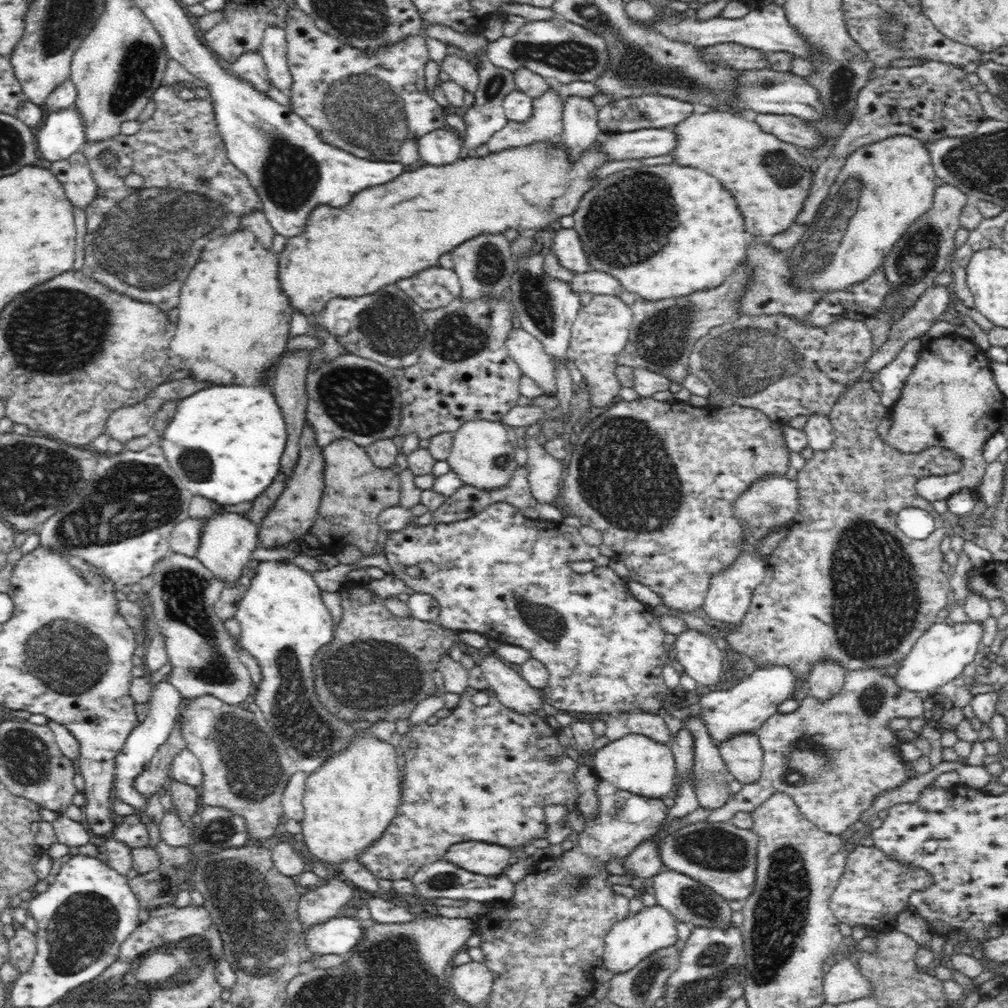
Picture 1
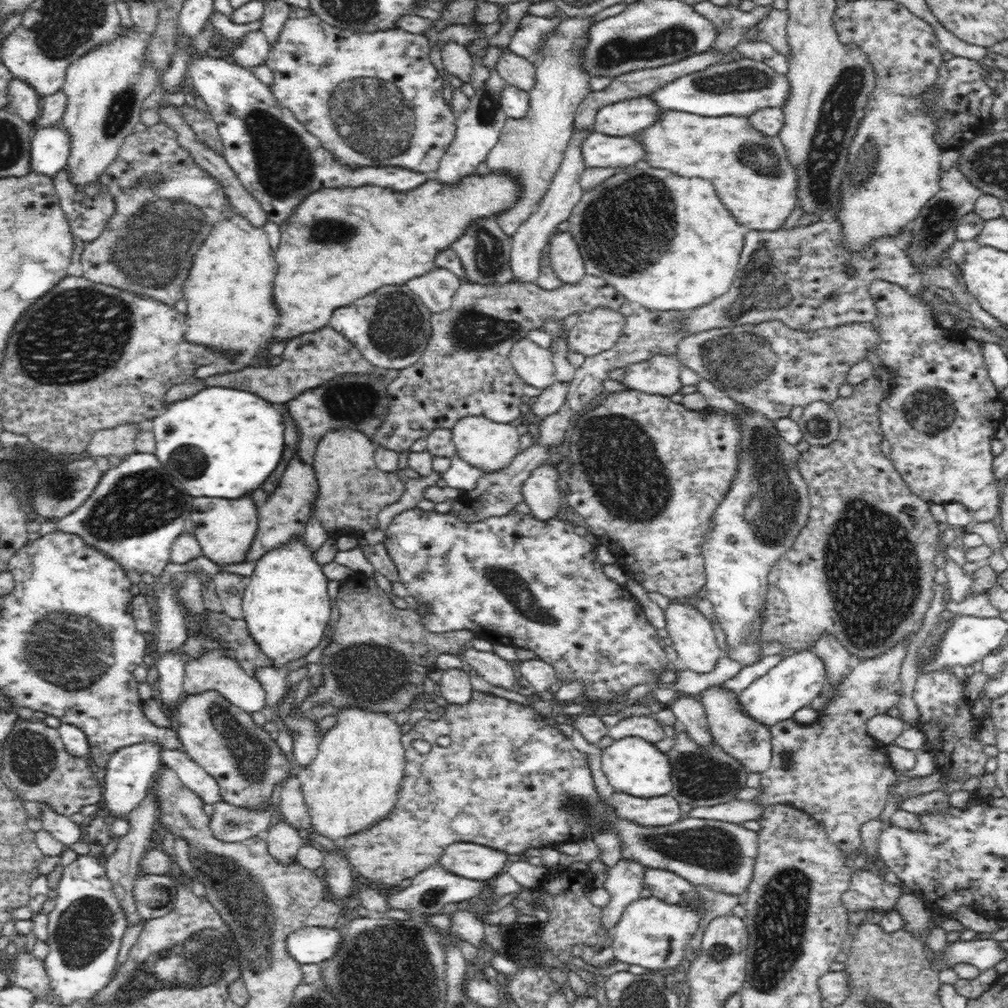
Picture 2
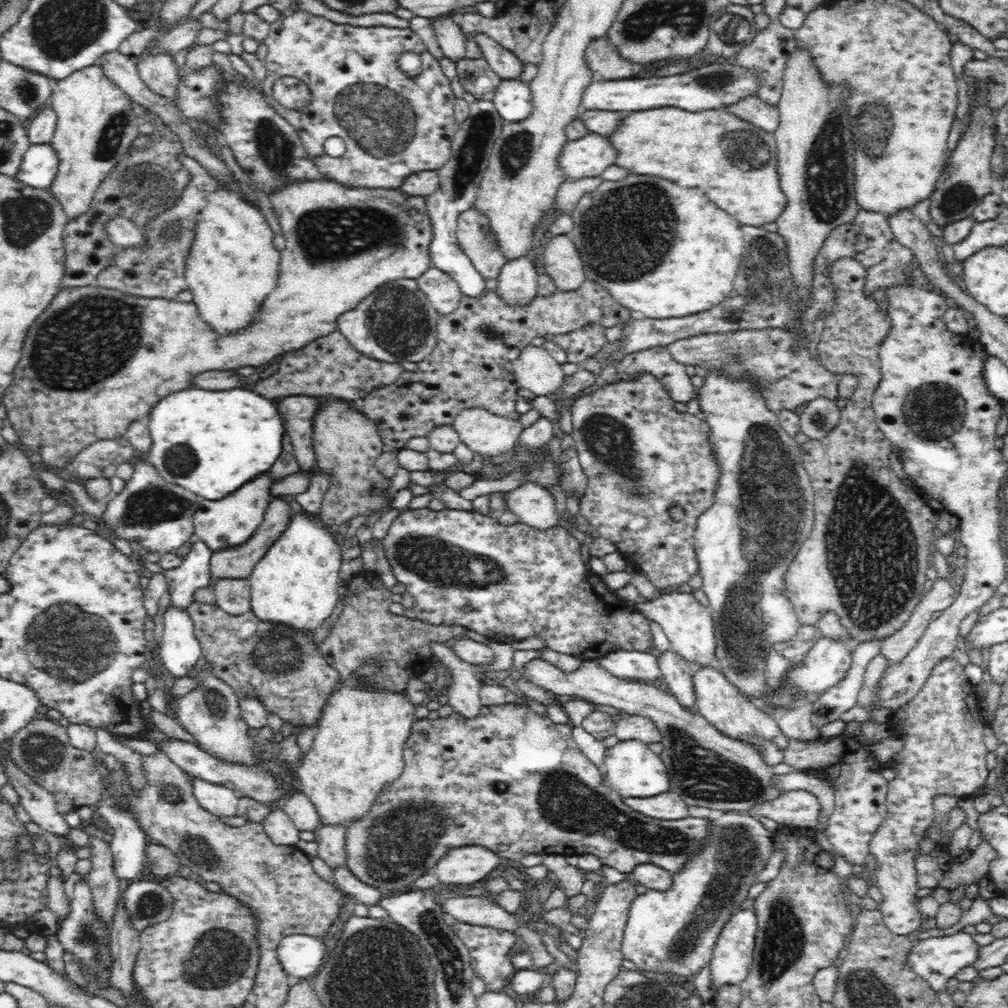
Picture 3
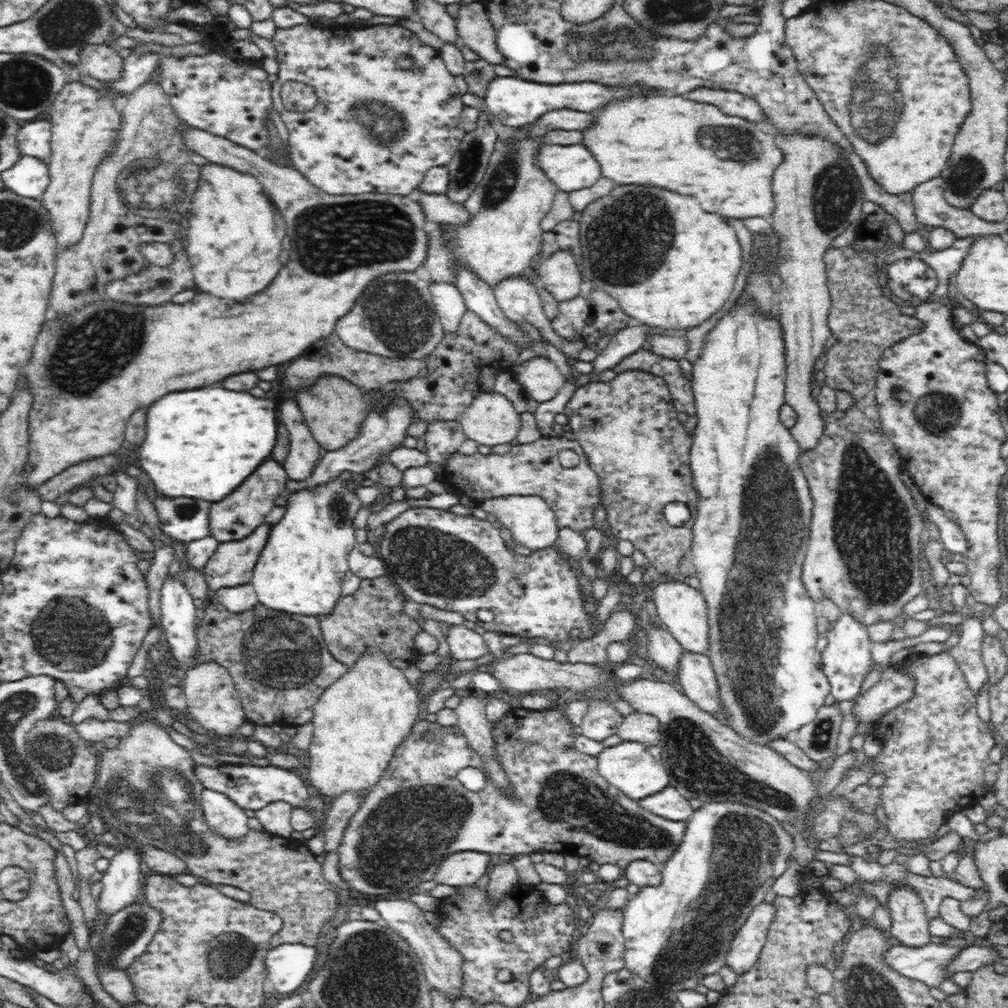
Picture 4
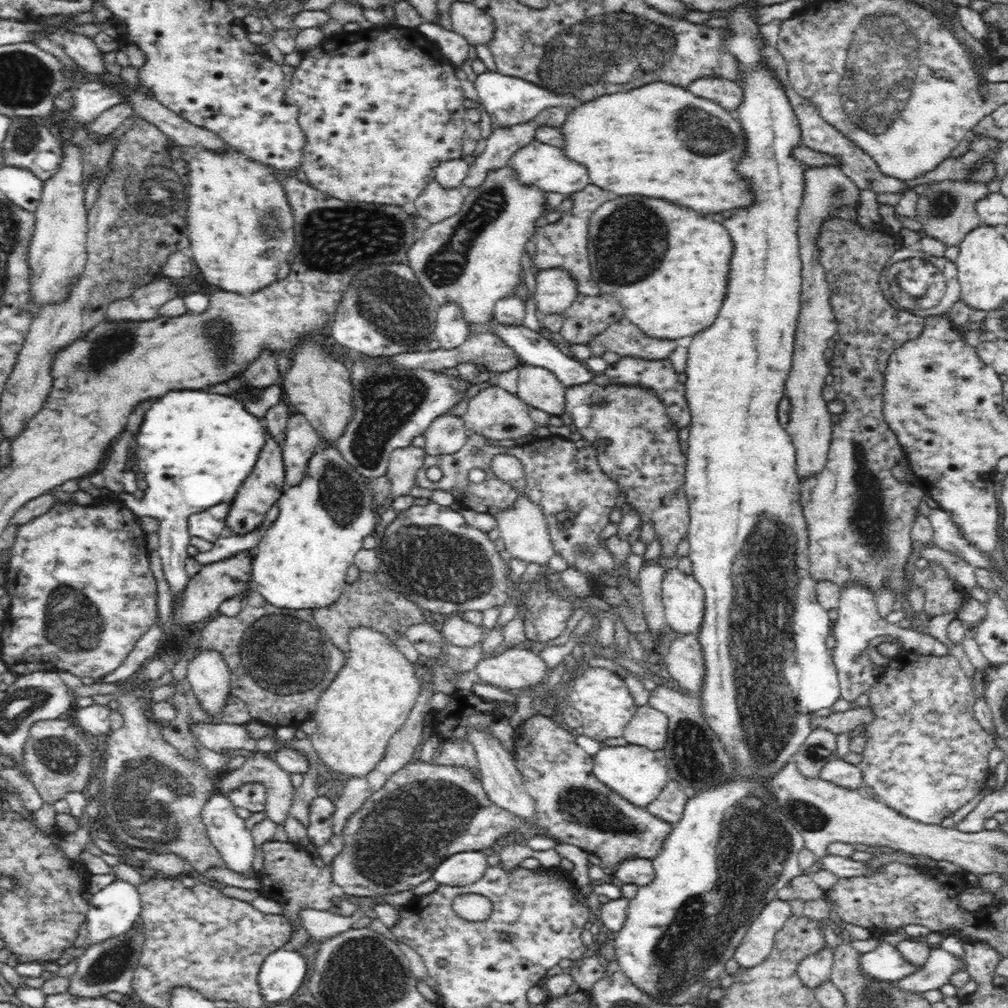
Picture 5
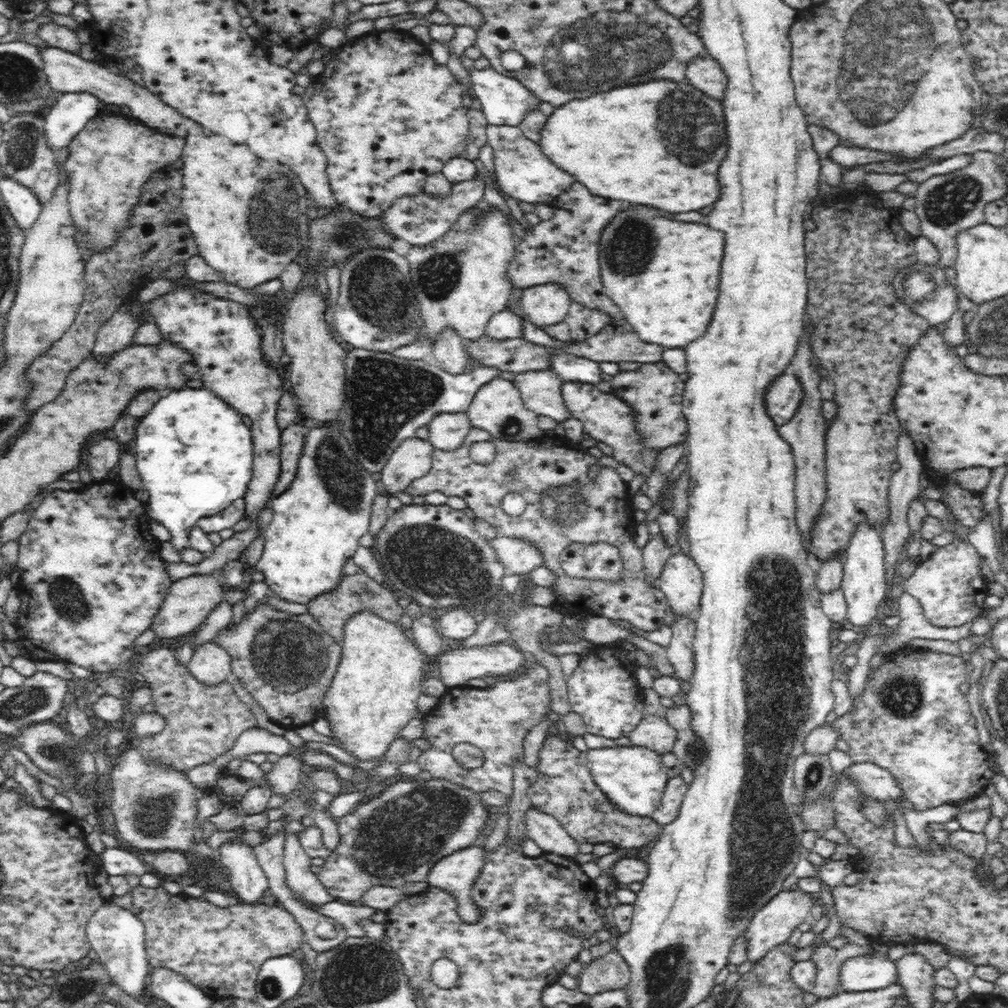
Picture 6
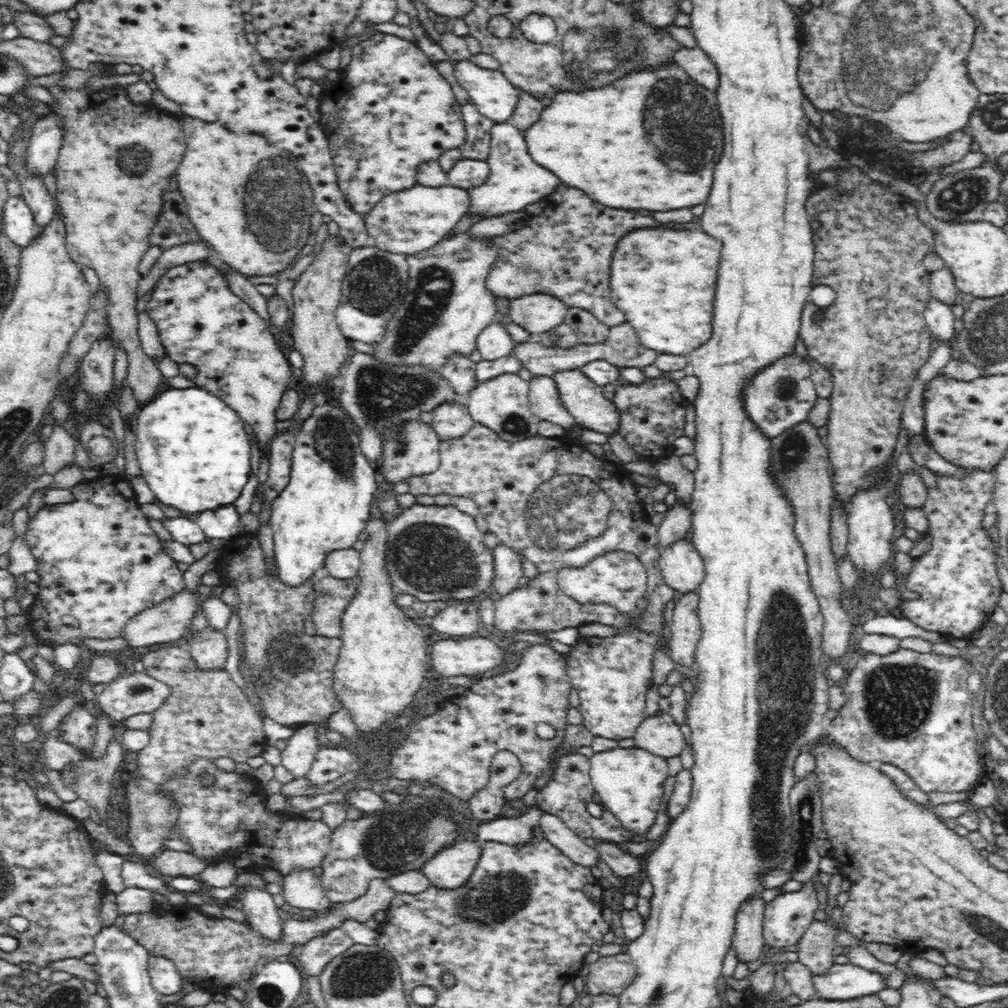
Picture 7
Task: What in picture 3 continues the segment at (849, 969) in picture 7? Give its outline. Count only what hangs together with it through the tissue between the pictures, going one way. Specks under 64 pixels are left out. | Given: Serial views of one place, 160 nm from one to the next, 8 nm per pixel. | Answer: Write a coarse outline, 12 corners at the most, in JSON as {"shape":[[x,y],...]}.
{"shape":[[972,935],[916,942],[907,963],[934,991],[978,961]]}

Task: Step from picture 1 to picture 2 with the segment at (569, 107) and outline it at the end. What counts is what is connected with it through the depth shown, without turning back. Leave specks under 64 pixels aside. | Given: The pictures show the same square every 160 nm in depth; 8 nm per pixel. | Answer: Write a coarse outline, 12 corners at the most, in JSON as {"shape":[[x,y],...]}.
{"shape":[[574,128],[548,192],[512,236],[510,269],[536,283],[540,254],[584,193]]}

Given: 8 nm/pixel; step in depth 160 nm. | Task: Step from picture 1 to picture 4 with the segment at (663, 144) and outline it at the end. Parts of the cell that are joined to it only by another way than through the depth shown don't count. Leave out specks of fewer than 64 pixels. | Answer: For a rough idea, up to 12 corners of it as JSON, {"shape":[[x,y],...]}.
{"shape":[[580,142],[542,144],[534,165],[566,192],[594,186],[598,161]]}

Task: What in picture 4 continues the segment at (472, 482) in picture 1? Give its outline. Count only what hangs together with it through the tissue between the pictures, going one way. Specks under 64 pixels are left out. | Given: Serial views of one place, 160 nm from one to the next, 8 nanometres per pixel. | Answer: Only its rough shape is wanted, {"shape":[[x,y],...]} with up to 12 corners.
{"shape":[[482,392],[457,418],[480,446],[515,443],[520,413]]}

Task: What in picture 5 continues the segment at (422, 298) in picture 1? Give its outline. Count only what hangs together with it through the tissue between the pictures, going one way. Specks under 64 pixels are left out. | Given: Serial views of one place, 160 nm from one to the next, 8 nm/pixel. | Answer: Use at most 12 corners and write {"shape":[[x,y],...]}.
{"shape":[[454,303],[436,309],[432,337],[442,349],[466,342],[472,330]]}

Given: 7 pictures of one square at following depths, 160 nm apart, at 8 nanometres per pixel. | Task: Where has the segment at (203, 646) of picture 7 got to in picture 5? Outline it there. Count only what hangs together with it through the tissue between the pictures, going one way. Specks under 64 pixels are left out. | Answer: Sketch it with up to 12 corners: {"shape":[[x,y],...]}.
{"shape":[[200,650],[187,679],[206,712],[222,712],[231,670],[222,653]]}

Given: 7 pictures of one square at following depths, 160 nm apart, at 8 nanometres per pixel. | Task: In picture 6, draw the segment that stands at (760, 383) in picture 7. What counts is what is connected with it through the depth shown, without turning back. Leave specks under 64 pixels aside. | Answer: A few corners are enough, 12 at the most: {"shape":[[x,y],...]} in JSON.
{"shape":[[796,373],[776,376],[766,411],[778,427],[797,414],[804,388]]}

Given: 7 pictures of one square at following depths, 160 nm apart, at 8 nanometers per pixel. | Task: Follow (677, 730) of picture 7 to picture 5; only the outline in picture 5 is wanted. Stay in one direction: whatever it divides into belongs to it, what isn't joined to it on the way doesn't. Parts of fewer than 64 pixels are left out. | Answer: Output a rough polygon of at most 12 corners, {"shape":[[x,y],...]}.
{"shape":[[639,706],[626,725],[628,744],[656,751],[668,740],[668,717]]}

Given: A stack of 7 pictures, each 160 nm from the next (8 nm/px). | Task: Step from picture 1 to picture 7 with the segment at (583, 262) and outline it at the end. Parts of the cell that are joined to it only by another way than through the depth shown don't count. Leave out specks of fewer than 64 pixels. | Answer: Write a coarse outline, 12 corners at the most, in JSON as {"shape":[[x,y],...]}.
{"shape":[[556,296],[512,299],[509,320],[535,339],[564,323]]}

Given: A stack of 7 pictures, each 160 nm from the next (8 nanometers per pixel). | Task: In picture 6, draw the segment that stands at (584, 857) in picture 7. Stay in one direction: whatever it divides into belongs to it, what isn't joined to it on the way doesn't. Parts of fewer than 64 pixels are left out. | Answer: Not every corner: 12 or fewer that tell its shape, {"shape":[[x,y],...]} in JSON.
{"shape":[[530,806],[526,835],[544,853],[564,857],[579,844],[553,816]]}

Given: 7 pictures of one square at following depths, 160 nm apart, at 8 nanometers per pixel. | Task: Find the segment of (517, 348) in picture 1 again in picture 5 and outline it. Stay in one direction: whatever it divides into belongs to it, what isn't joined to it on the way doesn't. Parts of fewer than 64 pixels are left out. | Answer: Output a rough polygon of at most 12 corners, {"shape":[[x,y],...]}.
{"shape":[[519,367],[516,396],[565,412],[565,386],[550,369]]}

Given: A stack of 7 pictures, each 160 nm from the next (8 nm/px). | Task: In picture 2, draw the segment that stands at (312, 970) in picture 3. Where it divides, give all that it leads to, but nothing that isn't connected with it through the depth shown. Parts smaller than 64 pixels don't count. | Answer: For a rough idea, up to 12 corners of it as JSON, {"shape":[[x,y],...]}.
{"shape":[[340,926],[300,927],[287,936],[301,965],[324,963],[343,944]]}

